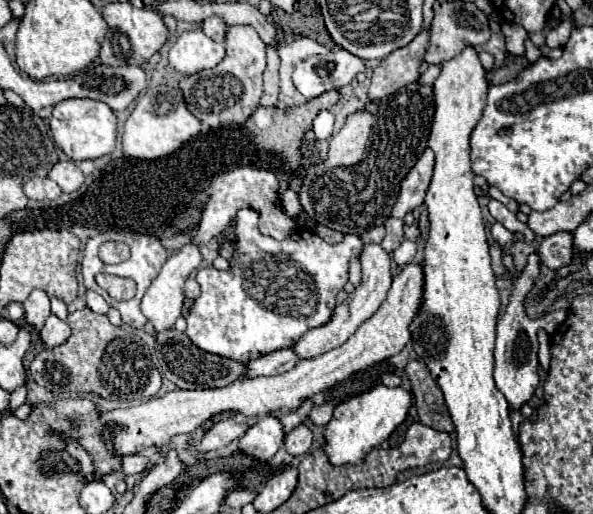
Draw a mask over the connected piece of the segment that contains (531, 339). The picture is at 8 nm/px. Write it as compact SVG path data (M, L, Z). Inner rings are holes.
M530 254L526 268L516 274L510 304L508 304L504 316L498 320L498 336L496 336L496 350L494 350L494 360L496 360L494 380L496 380L496 388L508 400L510 412L520 410L534 396L534 390L538 386L538 330L544 329L549 334L553 334L567 316L566 309L555 310L538 319L526 316L522 300L524 300L526 292L532 288L534 278L538 278L538 272L540 272L538 256Z

